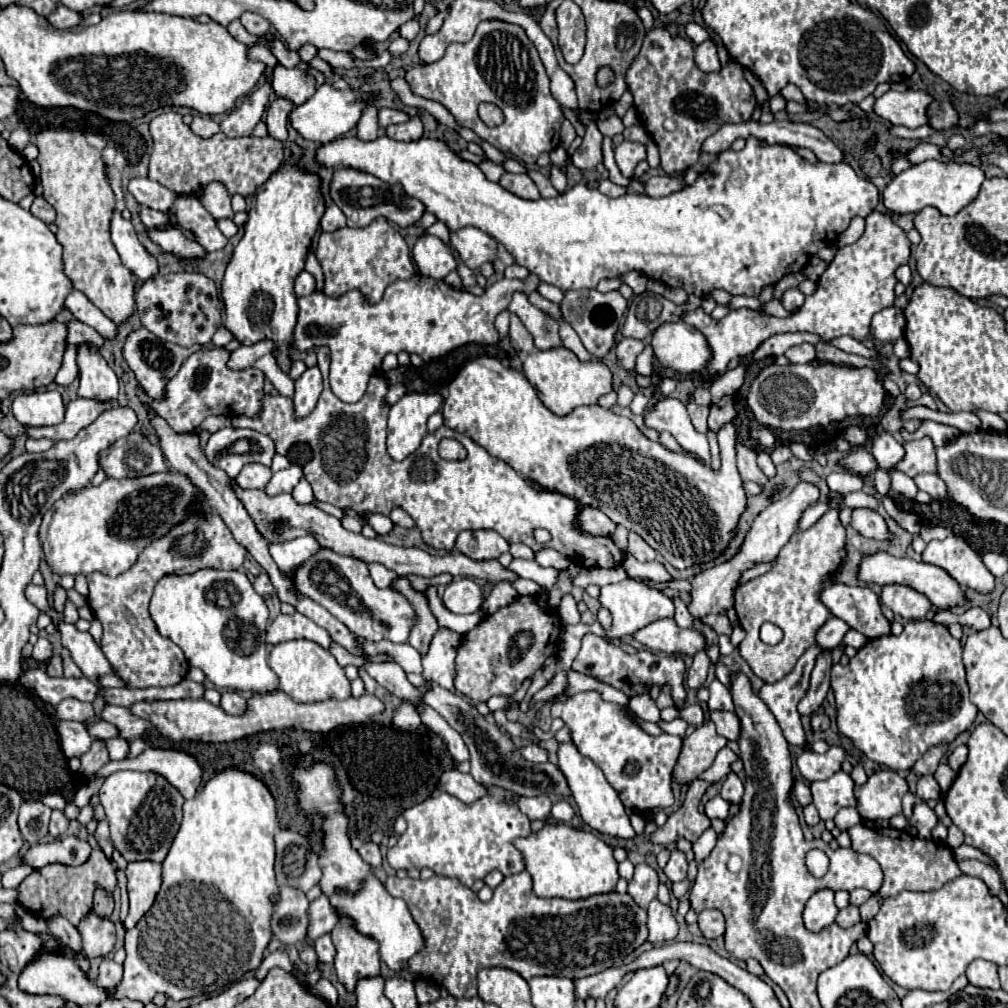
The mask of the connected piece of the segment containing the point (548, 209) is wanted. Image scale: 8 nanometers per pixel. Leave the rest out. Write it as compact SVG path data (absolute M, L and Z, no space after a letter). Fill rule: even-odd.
M383 134L365 142L357 136L345 136L321 144L315 150L315 162L323 168L343 166L369 172L391 186L401 184L407 196L417 198L425 210L445 222L451 232L465 226L481 228L503 244L519 266L525 266L529 272L537 274L541 282L553 284L563 292L595 288L599 280L619 278L637 270L647 278L659 280L665 286L683 288L687 294L699 298L713 290L757 298L765 286L777 284L783 276L803 270L803 266L809 264L809 256L831 246L853 216L865 218L879 202L877 188L869 180L859 178L849 164L819 162L813 166L789 146L761 146L755 138L749 138L741 152L721 152L719 158L707 166L711 172L699 174L693 184L663 198L645 194L609 198L597 188L575 184L557 198L523 200L501 188L497 182L487 180L475 164L461 160L443 140L433 138L399 142Z

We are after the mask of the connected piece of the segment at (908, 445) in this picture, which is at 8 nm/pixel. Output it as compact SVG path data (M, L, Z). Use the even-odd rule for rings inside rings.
M929 438L903 442L905 456L899 464L895 464L895 470L905 472L907 476L917 476L921 472L935 472L935 446Z

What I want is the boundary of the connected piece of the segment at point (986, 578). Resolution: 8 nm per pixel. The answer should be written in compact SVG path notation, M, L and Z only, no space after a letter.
M959 536L931 540L921 558L927 564L943 568L961 588L971 588L979 594L991 594L995 590L995 576L985 568L981 556Z

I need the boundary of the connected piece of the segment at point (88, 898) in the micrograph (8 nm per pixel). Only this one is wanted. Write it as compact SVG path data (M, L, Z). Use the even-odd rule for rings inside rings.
M95 848L87 862L81 866L65 866L65 864L49 864L41 870L33 870L19 886L19 904L33 916L39 916L43 920L49 920L53 916L67 918L73 926L79 926L79 922L93 910L93 896L95 890L101 888L109 896L119 886L117 882L117 864L103 854L101 848Z

